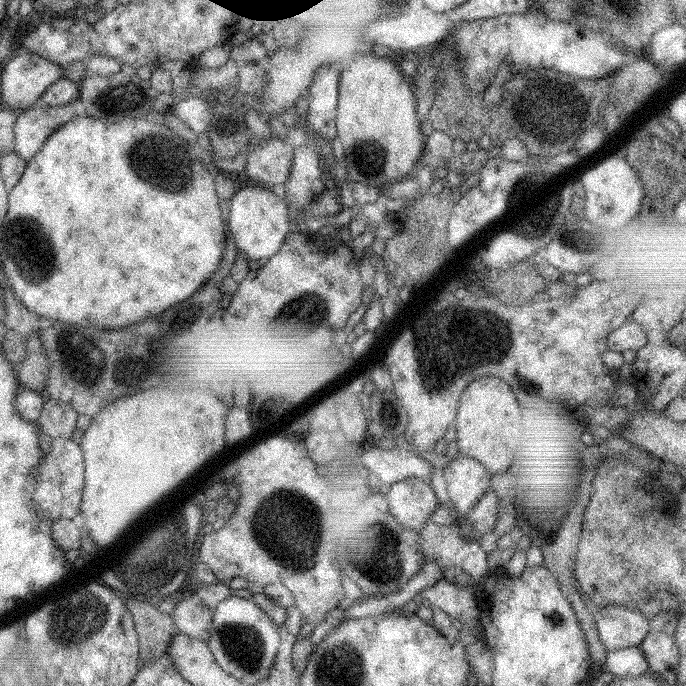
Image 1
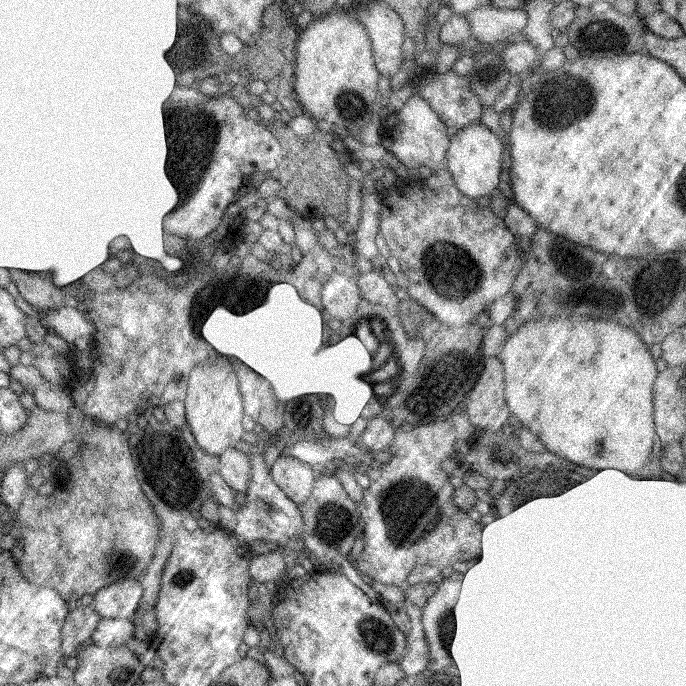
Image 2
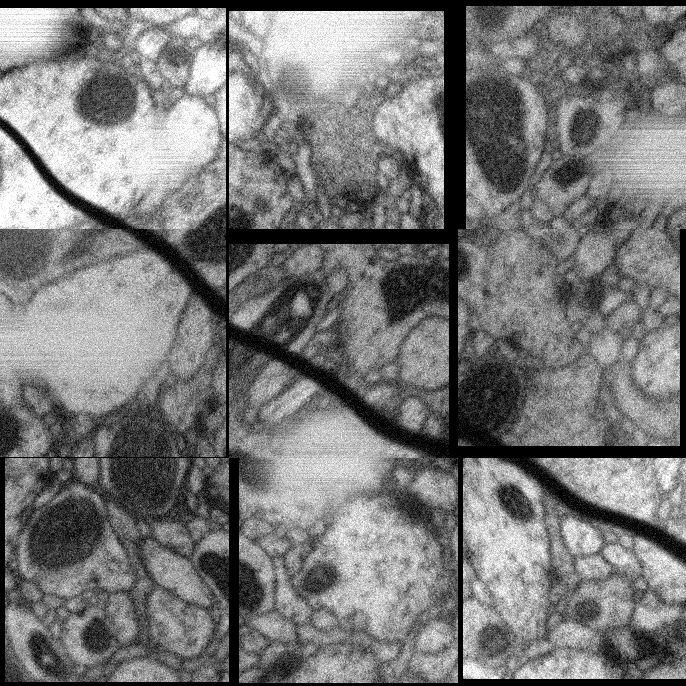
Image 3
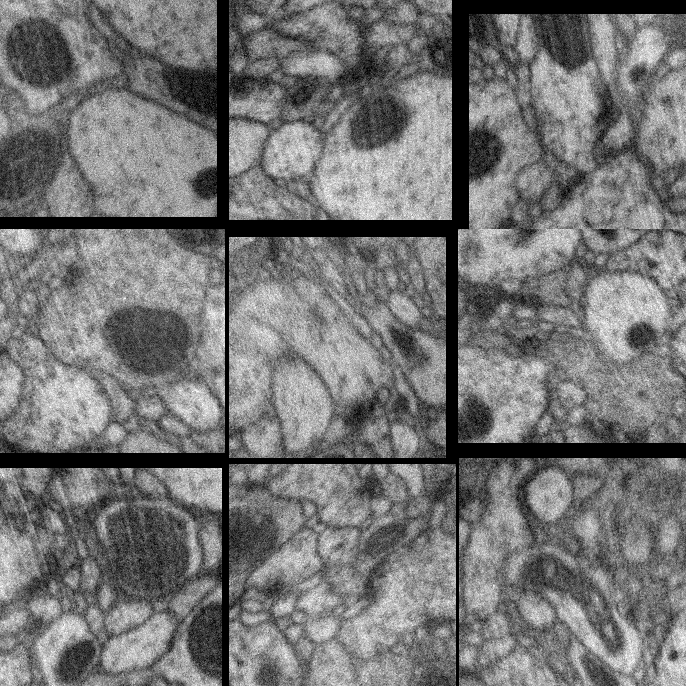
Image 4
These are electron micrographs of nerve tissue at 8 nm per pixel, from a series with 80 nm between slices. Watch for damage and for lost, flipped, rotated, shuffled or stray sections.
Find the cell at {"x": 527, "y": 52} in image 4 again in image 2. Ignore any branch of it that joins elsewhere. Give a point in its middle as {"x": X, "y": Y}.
{"x": 235, "y": 466}

